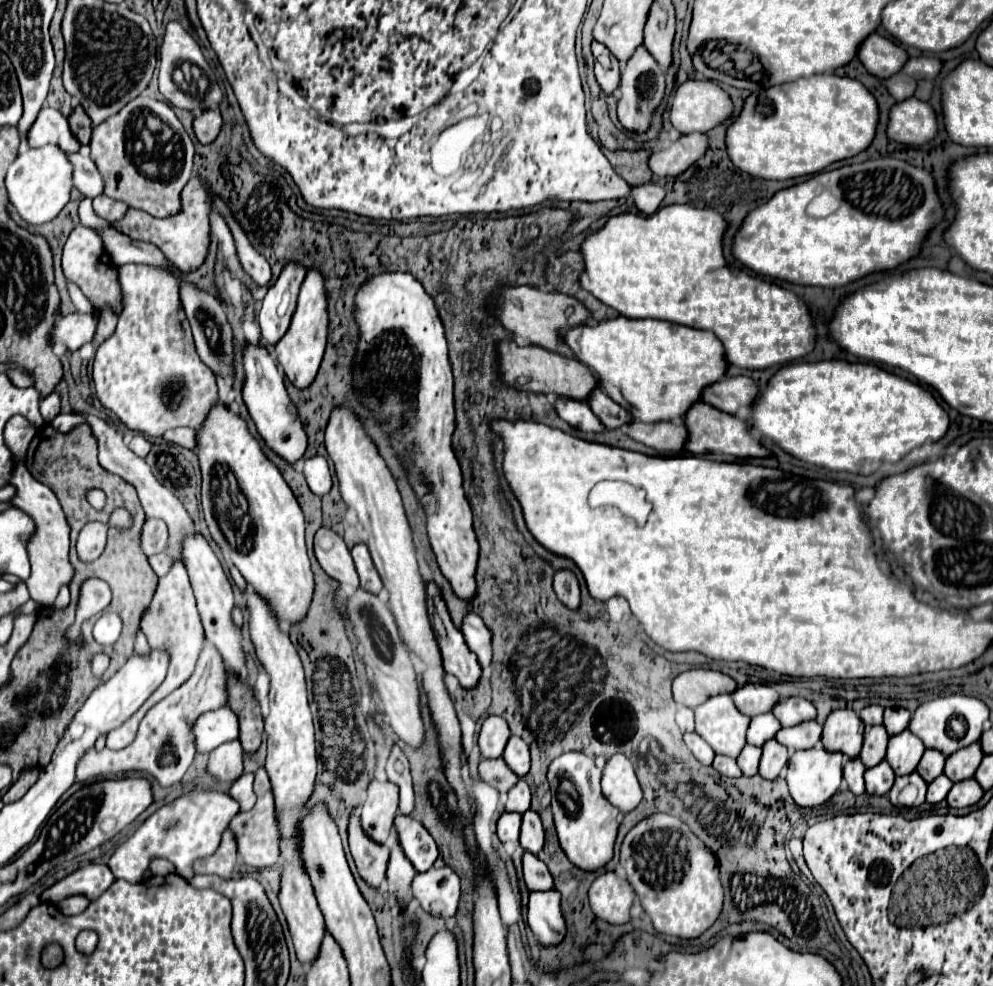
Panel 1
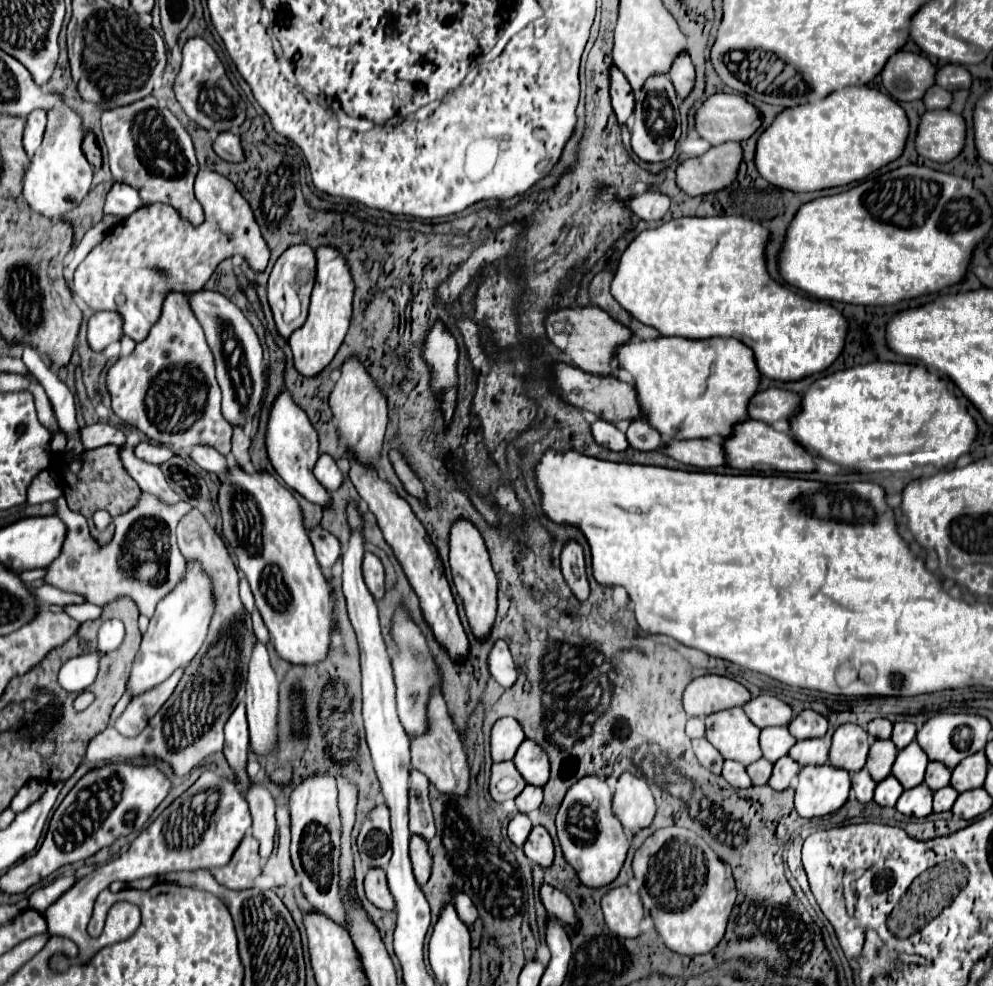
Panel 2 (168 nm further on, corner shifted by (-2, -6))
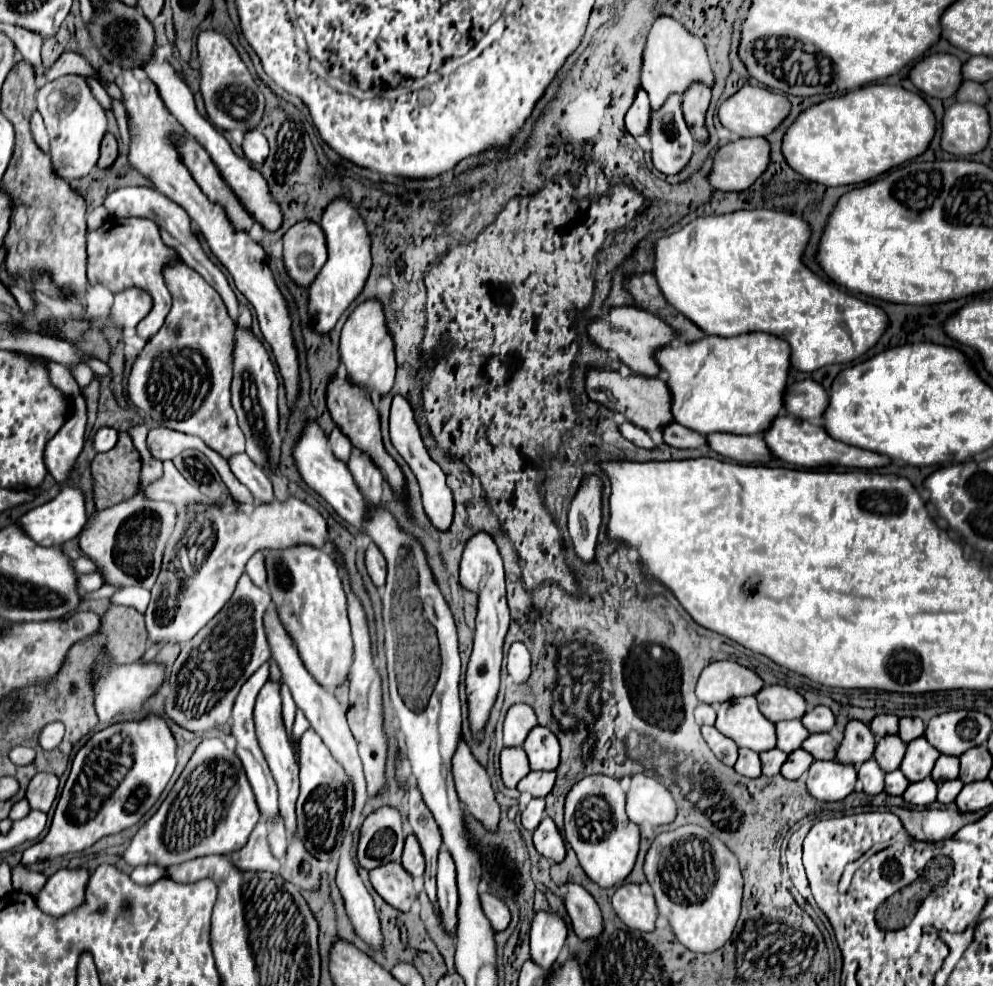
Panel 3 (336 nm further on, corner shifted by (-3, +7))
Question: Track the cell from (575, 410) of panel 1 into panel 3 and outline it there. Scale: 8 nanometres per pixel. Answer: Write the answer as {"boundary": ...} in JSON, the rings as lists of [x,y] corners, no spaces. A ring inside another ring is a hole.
{"boundary":[[[624,422],[624,424],[620,426],[620,432],[622,432],[622,436],[624,436],[626,440],[634,442],[634,444],[640,446],[640,448],[646,448],[646,450],[656,448],[656,442],[650,438],[650,434],[648,434],[646,430],[634,426],[632,422]]]}

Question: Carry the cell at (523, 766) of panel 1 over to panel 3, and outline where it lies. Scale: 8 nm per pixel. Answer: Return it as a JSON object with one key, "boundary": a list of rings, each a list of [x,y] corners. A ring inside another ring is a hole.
{"boundary":[[[532,728],[524,742],[524,750],[532,770],[554,770],[560,762],[560,744],[550,728]]]}

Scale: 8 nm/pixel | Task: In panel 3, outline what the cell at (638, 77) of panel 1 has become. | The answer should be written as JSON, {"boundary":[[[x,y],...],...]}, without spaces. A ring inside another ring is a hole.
{"boundary":[[[680,96],[668,98],[662,110],[652,110],[650,120],[650,142],[652,142],[652,162],[662,174],[678,174],[686,168],[692,158],[694,138],[682,116]]]}

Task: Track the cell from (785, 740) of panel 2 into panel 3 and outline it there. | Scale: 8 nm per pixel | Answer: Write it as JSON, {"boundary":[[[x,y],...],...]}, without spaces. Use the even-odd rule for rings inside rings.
{"boundary":[[[784,720],[776,724],[776,736],[778,736],[778,748],[786,754],[798,750],[802,742],[810,736],[810,732],[802,726],[800,720]]]}

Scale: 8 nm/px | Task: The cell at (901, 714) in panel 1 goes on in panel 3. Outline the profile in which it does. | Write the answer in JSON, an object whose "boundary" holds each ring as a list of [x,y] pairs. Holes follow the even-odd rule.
{"boundary":[[[900,718],[900,732],[898,736],[908,744],[912,738],[920,738],[926,730],[926,724],[920,718]]]}

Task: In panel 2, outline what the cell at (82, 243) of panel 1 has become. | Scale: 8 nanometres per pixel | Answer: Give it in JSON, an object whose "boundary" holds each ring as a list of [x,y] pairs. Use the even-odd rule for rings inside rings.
{"boundary":[[[199,171],[195,179],[195,197],[201,203],[205,211],[205,221],[199,227],[193,227],[191,223],[185,223],[179,219],[179,215],[167,207],[167,205],[147,205],[141,211],[135,211],[133,217],[127,221],[123,219],[119,225],[111,227],[103,241],[95,245],[85,261],[75,271],[75,293],[93,309],[93,311],[117,311],[123,319],[123,333],[129,335],[133,341],[145,339],[145,333],[149,333],[149,327],[159,319],[161,303],[165,297],[165,291],[199,291],[209,281],[215,267],[233,255],[241,255],[247,259],[249,267],[255,273],[263,273],[269,263],[269,247],[261,237],[259,225],[253,217],[253,211],[249,203],[239,195],[235,185],[213,171]],[[155,269],[165,269],[165,277],[157,275]]]}

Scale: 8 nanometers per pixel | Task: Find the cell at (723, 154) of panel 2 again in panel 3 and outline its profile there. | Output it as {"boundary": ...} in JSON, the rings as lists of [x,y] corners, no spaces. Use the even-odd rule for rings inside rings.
{"boundary":[[[740,138],[726,144],[714,156],[710,182],[716,190],[748,190],[770,164],[770,142],[766,138]]]}

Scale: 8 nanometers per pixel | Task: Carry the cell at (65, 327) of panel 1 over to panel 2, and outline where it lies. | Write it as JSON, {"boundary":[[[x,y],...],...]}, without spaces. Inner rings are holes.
{"boundary":[[[115,311],[95,313],[87,321],[87,343],[93,351],[103,351],[109,343],[119,341],[121,335],[121,317]]]}

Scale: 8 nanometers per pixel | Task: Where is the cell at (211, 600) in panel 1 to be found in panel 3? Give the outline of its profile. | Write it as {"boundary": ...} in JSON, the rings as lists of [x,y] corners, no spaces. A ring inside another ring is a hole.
{"boundary":[[[266,682],[266,686],[260,690],[258,698],[256,698],[256,708],[254,708],[254,720],[256,720],[256,734],[258,734],[258,742],[260,748],[266,756],[266,762],[272,770],[272,776],[278,784],[278,792],[280,792],[280,814],[284,818],[284,826],[286,832],[290,836],[296,834],[296,798],[298,798],[298,790],[300,790],[300,782],[298,782],[298,760],[288,744],[286,738],[286,730],[284,730],[284,722],[282,722],[282,704],[280,704],[280,682]]]}

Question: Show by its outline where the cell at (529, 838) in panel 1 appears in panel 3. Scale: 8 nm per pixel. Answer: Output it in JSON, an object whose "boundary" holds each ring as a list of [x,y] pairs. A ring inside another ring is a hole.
{"boundary":[[[544,816],[540,826],[534,830],[534,846],[542,856],[554,860],[556,864],[564,860],[566,856],[564,838],[550,816]]]}

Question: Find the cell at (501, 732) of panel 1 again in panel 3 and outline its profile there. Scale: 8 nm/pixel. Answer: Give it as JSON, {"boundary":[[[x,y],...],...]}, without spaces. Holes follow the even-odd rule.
{"boundary":[[[514,704],[504,720],[504,746],[522,746],[536,724],[536,714],[528,704]]]}

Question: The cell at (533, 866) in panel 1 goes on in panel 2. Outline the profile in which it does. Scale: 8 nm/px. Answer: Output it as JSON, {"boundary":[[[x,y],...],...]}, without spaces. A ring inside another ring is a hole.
{"boundary":[[[541,883],[539,897],[541,897],[541,903],[545,905],[545,909],[549,913],[553,913],[563,923],[569,923],[571,927],[577,927],[573,903],[569,901],[569,897],[563,891],[559,891],[559,889],[555,889],[555,887],[547,885],[547,883]]]}

